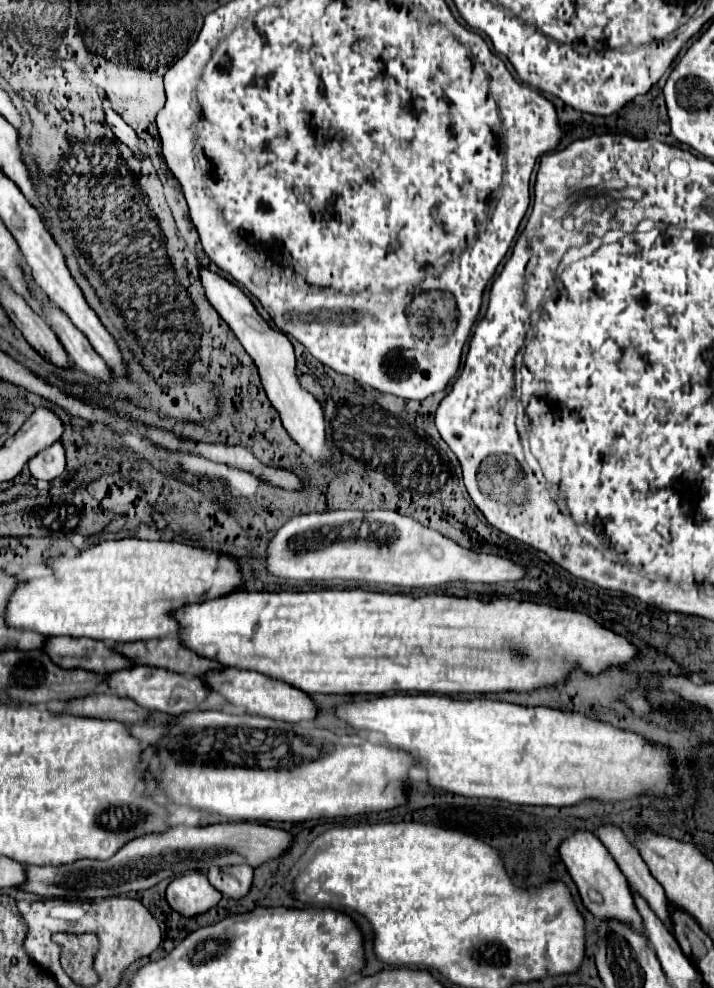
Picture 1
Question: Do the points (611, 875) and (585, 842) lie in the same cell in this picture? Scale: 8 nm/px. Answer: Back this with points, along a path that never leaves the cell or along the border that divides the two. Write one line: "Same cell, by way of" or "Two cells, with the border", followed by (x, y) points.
Same cell, by way of (596, 860)

